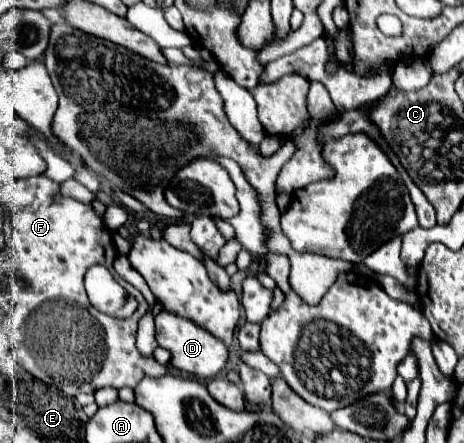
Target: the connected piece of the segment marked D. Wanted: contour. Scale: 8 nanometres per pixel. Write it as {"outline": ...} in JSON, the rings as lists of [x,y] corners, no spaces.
{"outline":[[[162,310],[156,314],[154,320],[156,320],[158,346],[172,352],[172,360],[170,360],[172,366],[186,370],[190,374],[196,374],[198,378],[214,378],[224,368],[224,364],[228,360],[228,348],[220,338],[212,336],[210,332],[206,332],[204,328],[200,328],[192,320],[182,318],[178,314],[172,314],[172,312]]]}

